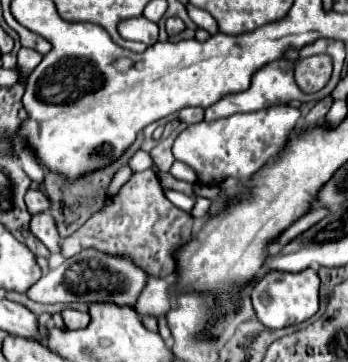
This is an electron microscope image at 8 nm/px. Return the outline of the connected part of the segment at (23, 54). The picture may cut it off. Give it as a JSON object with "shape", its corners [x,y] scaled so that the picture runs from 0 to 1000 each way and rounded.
{"shape":[[[57,135],[52,141],[52,191],[63,196],[63,229],[75,229],[75,213],[86,207],[86,196],[98,196],[98,185],[121,169],[121,152],[92,141],[92,135]]]}

